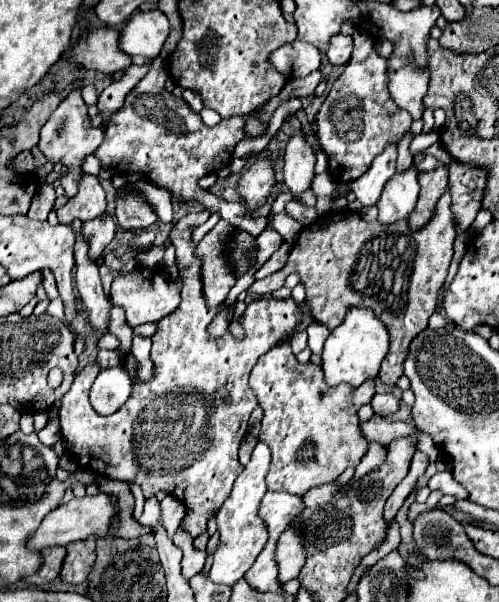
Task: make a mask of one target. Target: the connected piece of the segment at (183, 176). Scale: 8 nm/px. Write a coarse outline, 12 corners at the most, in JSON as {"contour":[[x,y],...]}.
{"contour":[[156,57],[94,155],[257,237],[267,218],[198,179],[230,165],[240,115],[208,127]]}

